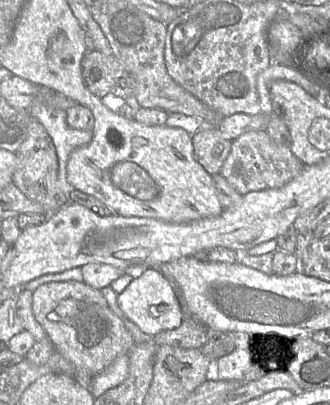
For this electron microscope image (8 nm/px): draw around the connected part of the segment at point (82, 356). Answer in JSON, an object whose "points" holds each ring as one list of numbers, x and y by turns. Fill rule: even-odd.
{"points":[[83,281,50,282,32,293,32,311,55,350,76,368,95,376,135,344,122,320,113,313,100,290]]}

